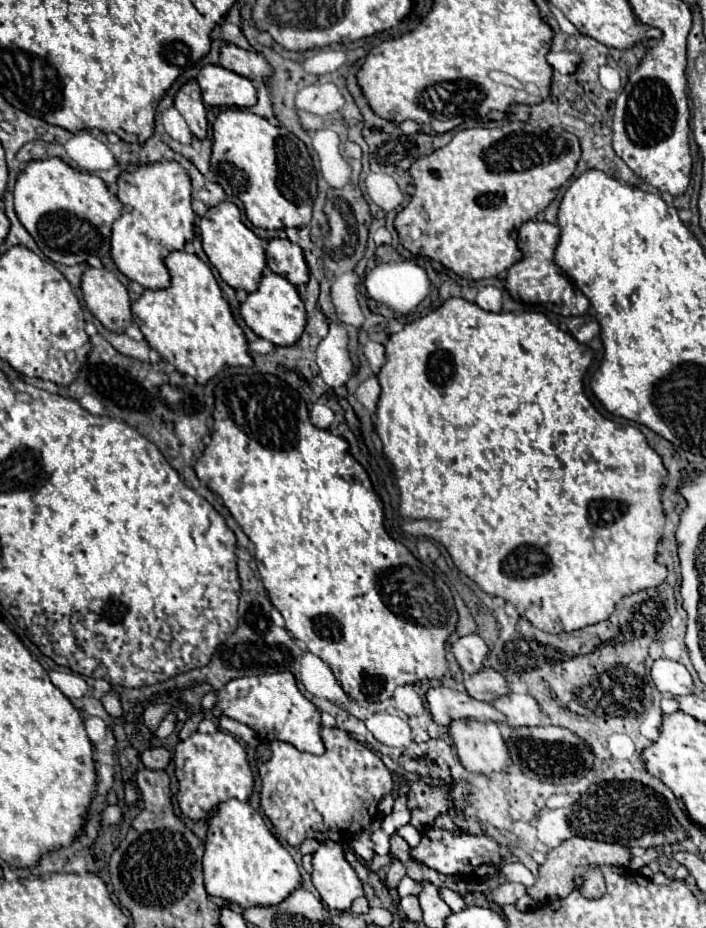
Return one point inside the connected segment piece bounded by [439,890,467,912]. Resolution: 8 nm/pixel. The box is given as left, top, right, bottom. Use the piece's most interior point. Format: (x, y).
(454, 901)

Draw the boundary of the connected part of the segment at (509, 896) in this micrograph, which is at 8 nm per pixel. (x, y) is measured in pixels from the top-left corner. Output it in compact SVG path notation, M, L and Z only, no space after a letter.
M501 884L497 890L489 894L489 900L497 902L499 906L505 906L505 904L513 904L525 894L527 894L527 886L523 884Z

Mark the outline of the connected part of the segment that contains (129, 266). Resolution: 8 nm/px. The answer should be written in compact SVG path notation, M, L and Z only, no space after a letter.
M157 162L139 166L131 174L121 174L119 180L117 198L123 202L123 214L113 224L111 234L111 258L117 264L117 268L133 282L139 282L147 290L161 290L171 284L169 270L165 266L165 258L173 250L183 250L187 242L193 240L195 232L195 212L191 208L191 180L187 172L177 162Z

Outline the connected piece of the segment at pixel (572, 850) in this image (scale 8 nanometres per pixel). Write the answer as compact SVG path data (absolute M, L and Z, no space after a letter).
M579 836L569 838L561 846L553 848L547 854L545 864L539 866L537 884L529 888L529 896L537 904L545 904L549 900L561 900L573 890L573 878L575 876L583 876L585 878L583 892L589 898L599 898L606 890L605 881L600 873L599 866L611 864L611 866L625 866L627 868L629 862L631 862L631 850L621 846L621 844L605 844L605 842L599 842L599 840L589 840L589 838L579 838Z

